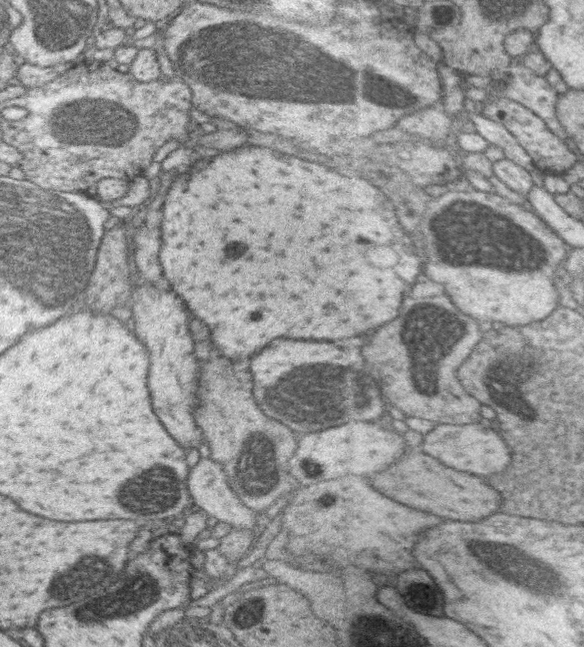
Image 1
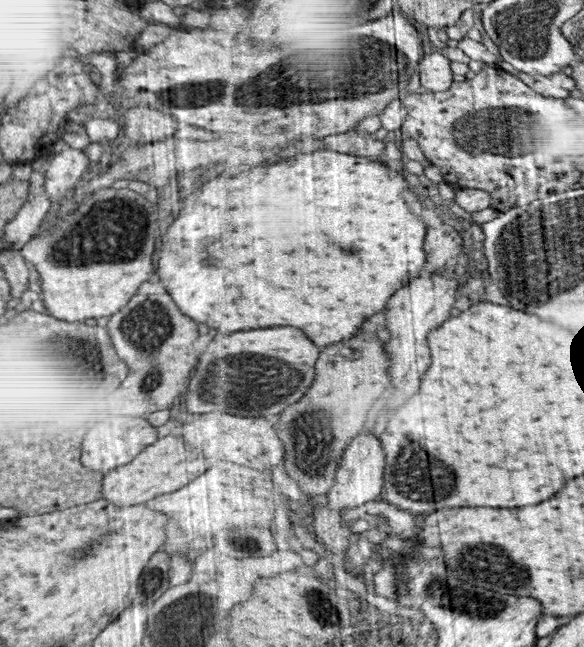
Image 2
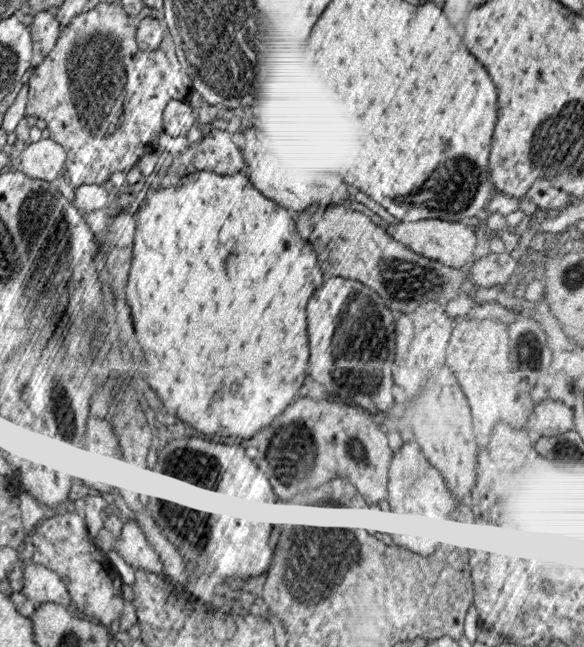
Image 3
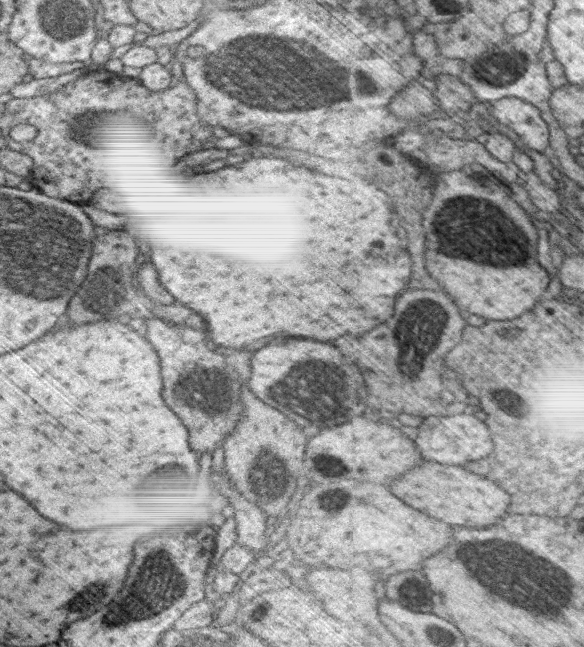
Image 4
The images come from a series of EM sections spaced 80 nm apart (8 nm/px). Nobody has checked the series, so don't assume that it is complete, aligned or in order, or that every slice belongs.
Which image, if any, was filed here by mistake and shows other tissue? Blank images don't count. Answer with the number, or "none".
none

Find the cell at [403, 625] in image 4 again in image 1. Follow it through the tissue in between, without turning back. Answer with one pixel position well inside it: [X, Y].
[457, 646]

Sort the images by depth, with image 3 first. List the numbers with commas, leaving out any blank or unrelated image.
3, 2, 1, 4

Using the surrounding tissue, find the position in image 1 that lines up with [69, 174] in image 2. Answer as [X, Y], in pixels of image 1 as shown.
[510, 182]

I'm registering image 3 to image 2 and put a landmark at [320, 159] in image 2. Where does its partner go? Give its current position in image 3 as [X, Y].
[137, 276]

